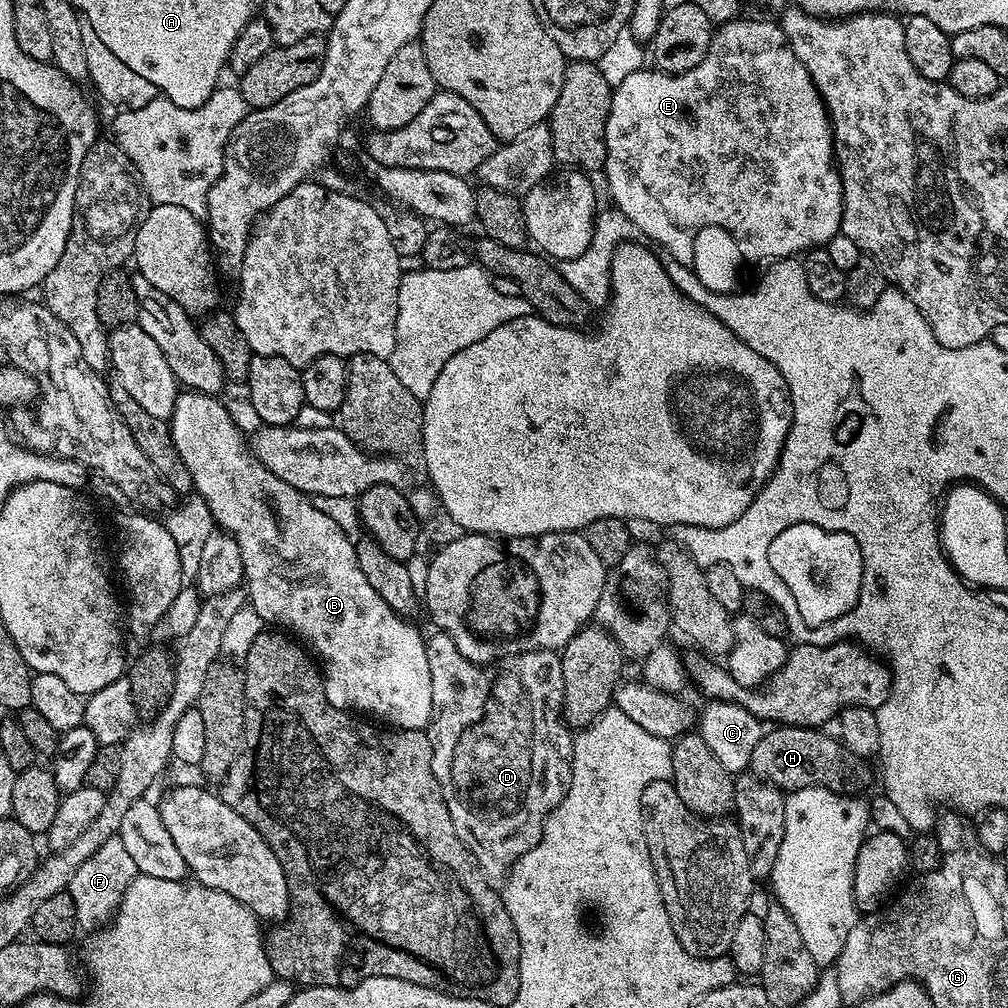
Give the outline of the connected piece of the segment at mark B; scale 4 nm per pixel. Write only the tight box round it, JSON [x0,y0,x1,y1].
[170,391,434,729]

